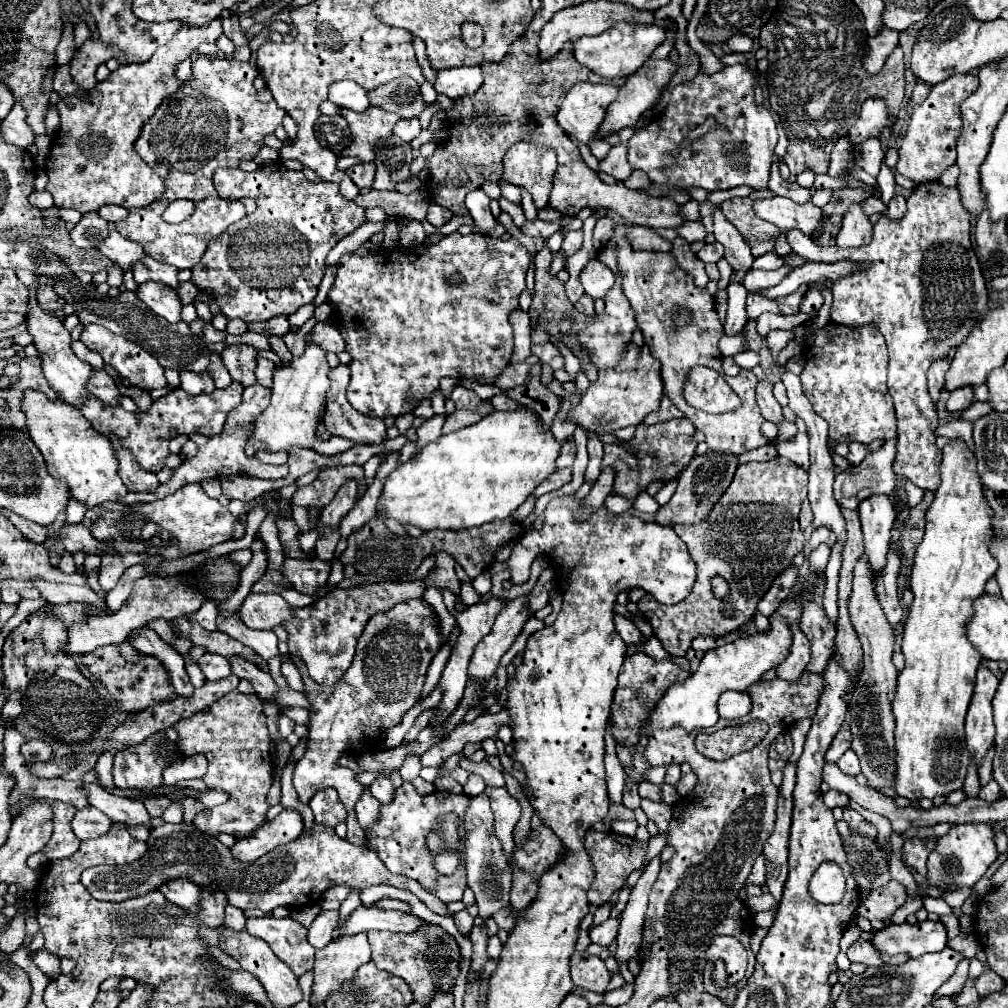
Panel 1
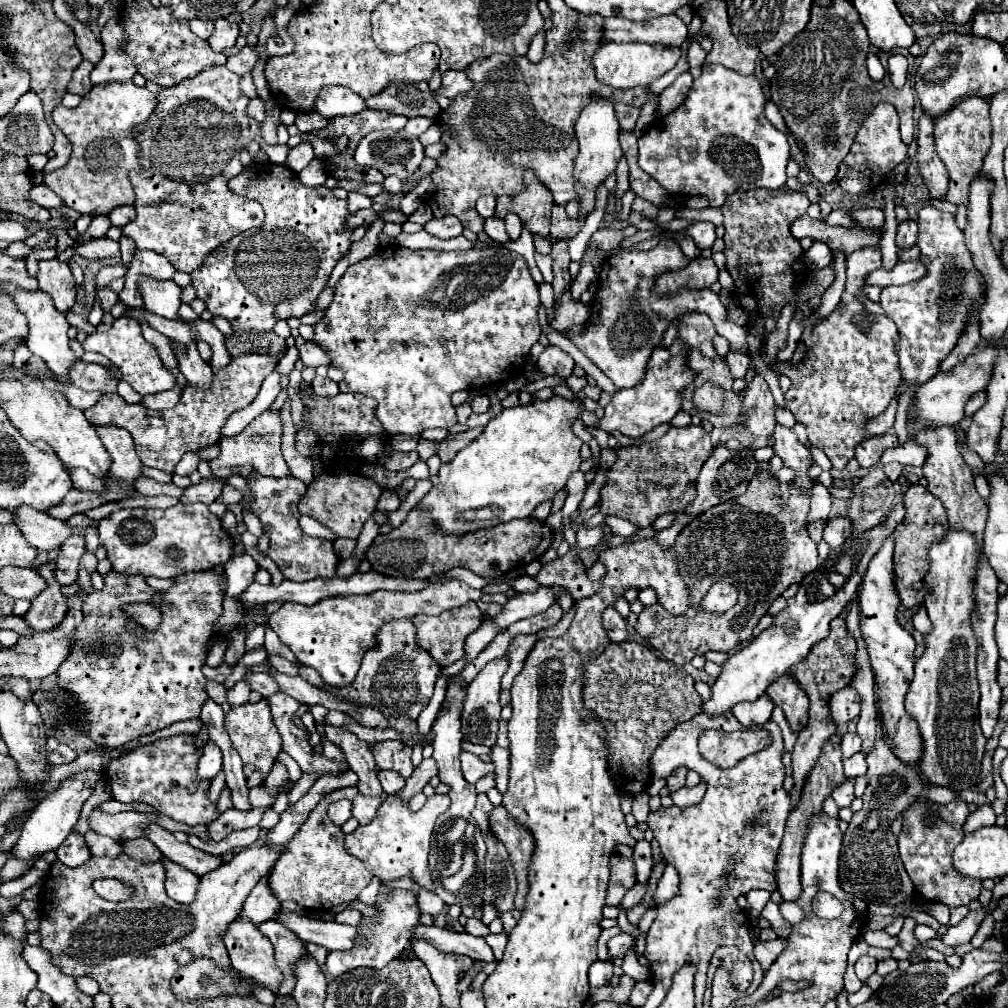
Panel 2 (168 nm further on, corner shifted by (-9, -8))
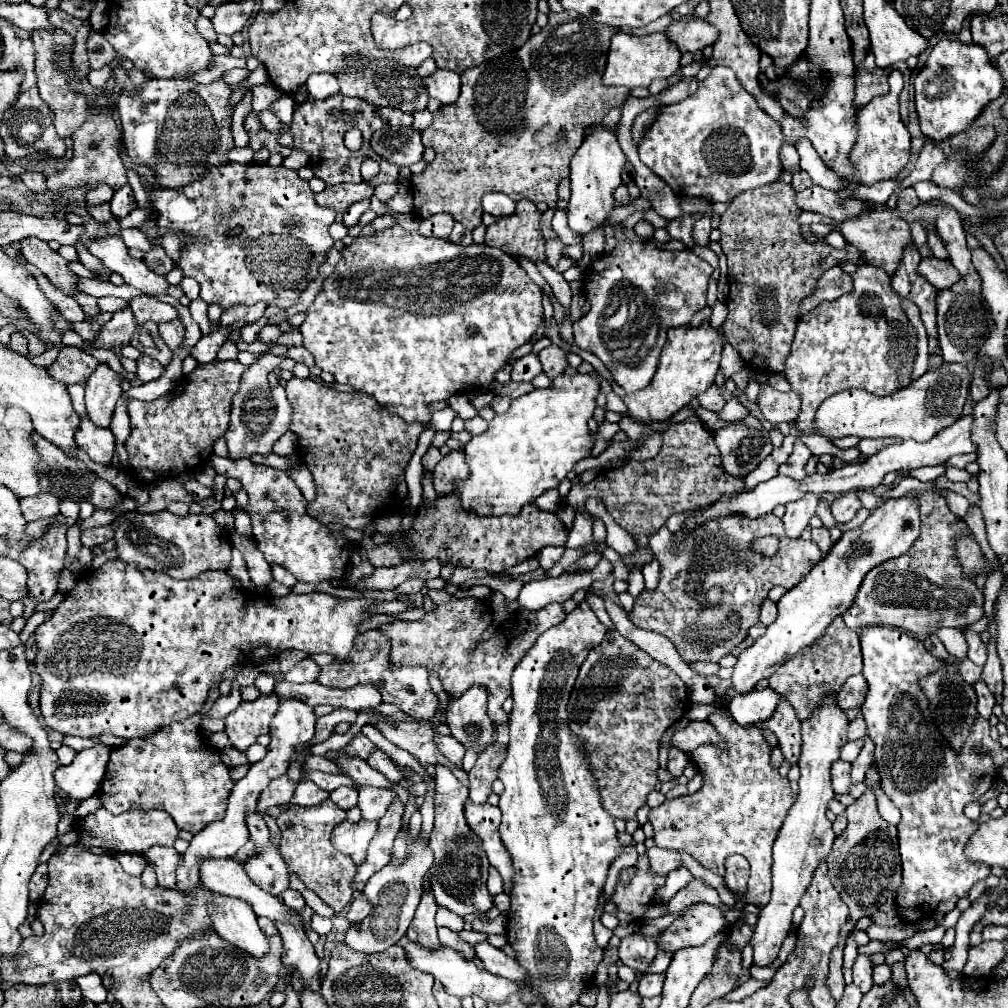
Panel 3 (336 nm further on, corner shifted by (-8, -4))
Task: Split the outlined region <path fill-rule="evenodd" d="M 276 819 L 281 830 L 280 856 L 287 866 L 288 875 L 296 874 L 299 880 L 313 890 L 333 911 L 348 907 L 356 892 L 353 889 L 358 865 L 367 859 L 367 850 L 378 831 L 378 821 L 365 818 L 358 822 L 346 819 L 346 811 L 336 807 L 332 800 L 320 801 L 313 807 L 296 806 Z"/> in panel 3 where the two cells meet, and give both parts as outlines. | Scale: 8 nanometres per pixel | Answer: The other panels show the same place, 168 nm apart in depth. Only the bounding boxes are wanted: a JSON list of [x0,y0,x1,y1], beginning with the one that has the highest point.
[[276,800,358,912],[331,818,377,865]]

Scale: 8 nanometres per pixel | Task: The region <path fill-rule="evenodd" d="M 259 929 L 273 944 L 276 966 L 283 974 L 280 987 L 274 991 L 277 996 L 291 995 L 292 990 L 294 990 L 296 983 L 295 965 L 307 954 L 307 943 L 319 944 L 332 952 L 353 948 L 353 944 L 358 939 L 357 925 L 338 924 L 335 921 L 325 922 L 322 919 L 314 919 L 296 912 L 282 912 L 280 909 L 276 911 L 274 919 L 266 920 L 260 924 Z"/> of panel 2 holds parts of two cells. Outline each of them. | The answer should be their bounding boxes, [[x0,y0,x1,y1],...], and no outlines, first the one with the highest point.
[[274,909,358,952],[259,919,307,996]]

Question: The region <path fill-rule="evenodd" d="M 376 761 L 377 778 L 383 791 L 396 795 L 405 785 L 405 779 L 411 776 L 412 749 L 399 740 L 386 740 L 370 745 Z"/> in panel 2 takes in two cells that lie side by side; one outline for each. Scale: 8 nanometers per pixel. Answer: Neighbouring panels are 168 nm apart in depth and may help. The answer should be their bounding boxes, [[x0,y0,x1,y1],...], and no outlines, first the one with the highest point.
[[370,740,413,779],[377,769,405,795]]

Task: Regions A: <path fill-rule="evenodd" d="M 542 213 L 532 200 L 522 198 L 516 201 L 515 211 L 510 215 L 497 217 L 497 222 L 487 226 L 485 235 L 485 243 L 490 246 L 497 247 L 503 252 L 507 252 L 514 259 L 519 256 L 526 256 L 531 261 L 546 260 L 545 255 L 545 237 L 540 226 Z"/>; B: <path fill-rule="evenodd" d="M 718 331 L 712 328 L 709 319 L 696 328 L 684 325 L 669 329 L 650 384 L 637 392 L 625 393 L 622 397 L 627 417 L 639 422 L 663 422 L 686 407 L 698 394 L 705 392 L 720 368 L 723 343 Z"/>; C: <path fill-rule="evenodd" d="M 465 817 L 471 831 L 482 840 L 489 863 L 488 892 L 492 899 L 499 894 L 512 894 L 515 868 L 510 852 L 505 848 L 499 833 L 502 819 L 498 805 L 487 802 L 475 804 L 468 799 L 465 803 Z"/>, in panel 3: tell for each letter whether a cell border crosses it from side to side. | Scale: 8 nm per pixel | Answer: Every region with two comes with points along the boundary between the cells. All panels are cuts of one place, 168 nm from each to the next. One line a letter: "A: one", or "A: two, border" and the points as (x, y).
A: one
B: one
C: two, border (491, 866), (498, 872), (502, 880), (503, 892)

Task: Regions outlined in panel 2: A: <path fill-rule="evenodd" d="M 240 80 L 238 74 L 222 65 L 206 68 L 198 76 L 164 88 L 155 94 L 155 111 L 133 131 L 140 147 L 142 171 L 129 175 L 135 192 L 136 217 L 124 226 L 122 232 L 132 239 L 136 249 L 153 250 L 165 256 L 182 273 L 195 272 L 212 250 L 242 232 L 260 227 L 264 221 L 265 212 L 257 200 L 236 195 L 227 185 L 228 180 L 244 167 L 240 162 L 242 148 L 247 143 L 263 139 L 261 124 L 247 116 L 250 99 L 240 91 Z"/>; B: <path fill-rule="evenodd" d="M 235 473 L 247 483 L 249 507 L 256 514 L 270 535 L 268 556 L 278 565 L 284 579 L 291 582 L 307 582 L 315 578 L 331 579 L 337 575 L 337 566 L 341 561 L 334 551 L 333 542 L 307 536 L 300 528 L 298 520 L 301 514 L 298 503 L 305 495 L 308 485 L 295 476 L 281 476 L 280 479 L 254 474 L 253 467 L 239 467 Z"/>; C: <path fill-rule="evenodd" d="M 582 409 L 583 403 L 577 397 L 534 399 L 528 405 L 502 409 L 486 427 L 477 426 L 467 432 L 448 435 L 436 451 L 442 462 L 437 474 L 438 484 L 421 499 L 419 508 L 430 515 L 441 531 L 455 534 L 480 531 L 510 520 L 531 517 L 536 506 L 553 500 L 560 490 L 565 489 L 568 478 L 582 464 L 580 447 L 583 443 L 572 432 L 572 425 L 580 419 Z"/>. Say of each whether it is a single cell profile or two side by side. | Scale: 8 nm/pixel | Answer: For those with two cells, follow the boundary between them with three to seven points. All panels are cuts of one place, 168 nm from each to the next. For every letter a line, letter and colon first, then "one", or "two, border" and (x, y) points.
A: one
B: one
C: two, border (483, 427), (474, 439), (449, 462), (442, 465)

